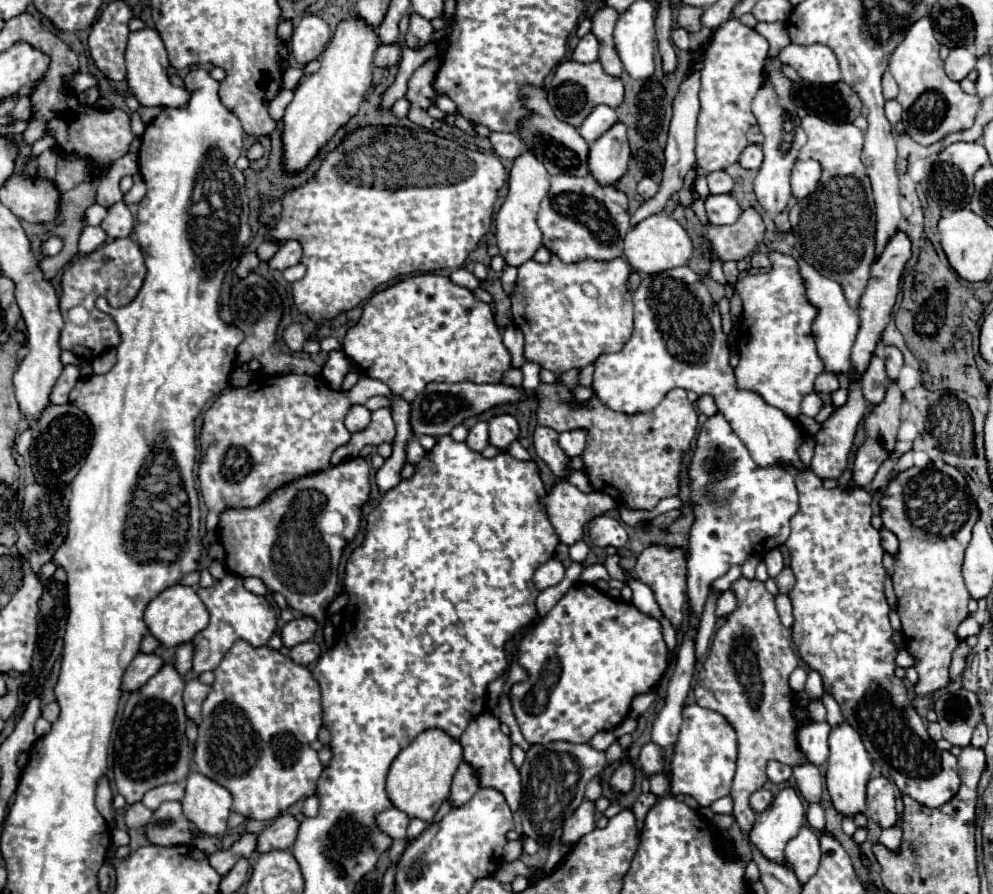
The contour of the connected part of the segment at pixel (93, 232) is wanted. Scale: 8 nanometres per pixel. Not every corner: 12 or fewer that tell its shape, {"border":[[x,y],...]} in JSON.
{"border":[[85,226],[79,238],[79,254],[91,254],[107,234],[101,226]]}

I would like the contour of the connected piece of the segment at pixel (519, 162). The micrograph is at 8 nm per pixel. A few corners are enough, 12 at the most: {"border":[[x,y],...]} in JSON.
{"border":[[531,150],[515,158],[495,220],[507,264],[541,246],[539,202],[549,172]]}

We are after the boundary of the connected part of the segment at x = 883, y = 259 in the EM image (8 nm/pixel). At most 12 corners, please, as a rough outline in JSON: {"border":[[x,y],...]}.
{"border":[[903,230],[871,264],[851,354],[863,372],[891,320],[901,274],[911,258]]}

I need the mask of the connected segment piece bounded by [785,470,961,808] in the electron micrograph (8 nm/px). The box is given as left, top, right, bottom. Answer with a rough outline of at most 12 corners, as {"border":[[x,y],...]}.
{"border":[[797,474],[793,642],[871,760],[961,786],[895,676],[869,492]]}

